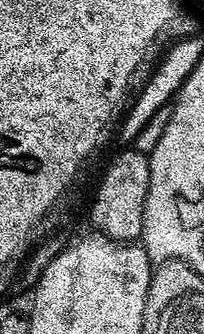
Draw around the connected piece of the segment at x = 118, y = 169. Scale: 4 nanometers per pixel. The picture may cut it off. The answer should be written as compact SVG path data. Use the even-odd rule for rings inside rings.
M134 147L125 148L116 155L96 185L96 194L92 197L92 225L96 228L93 230L97 234L107 237L110 241L132 243L139 238L142 231L142 215L150 183L150 169L147 156Z

